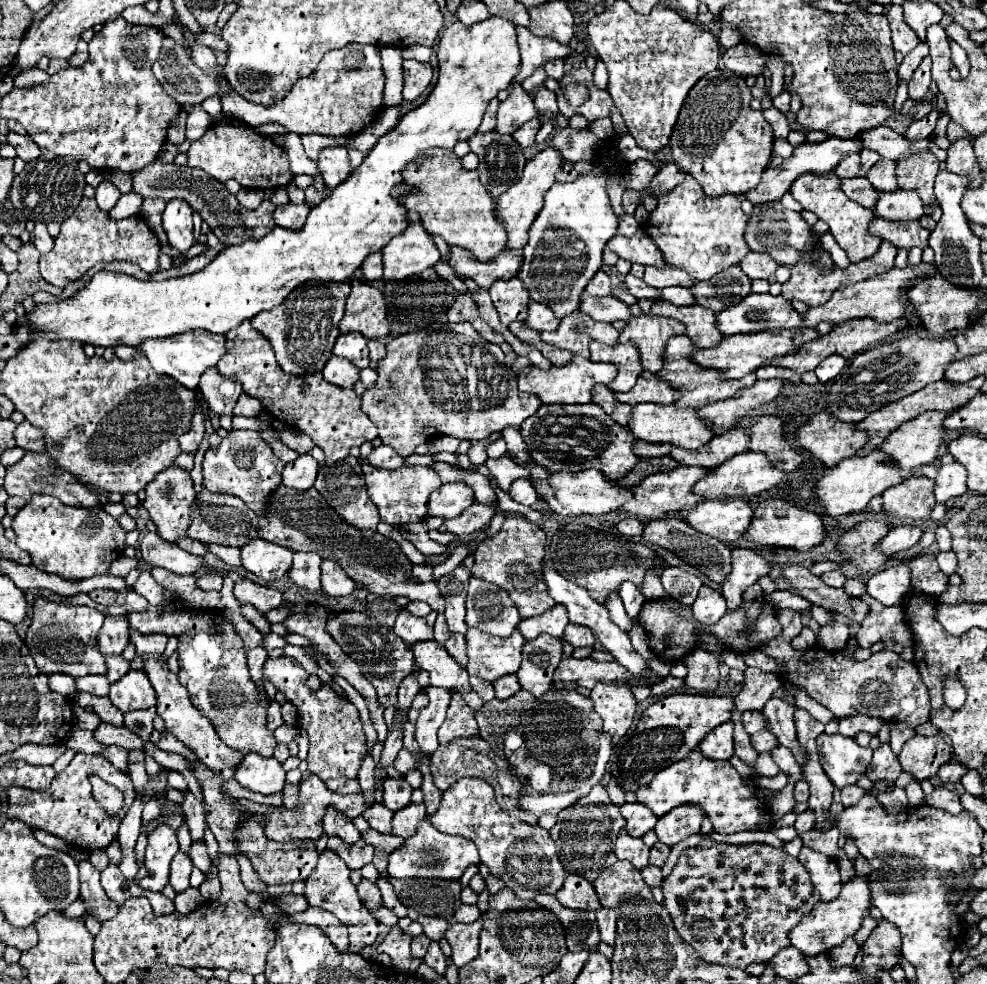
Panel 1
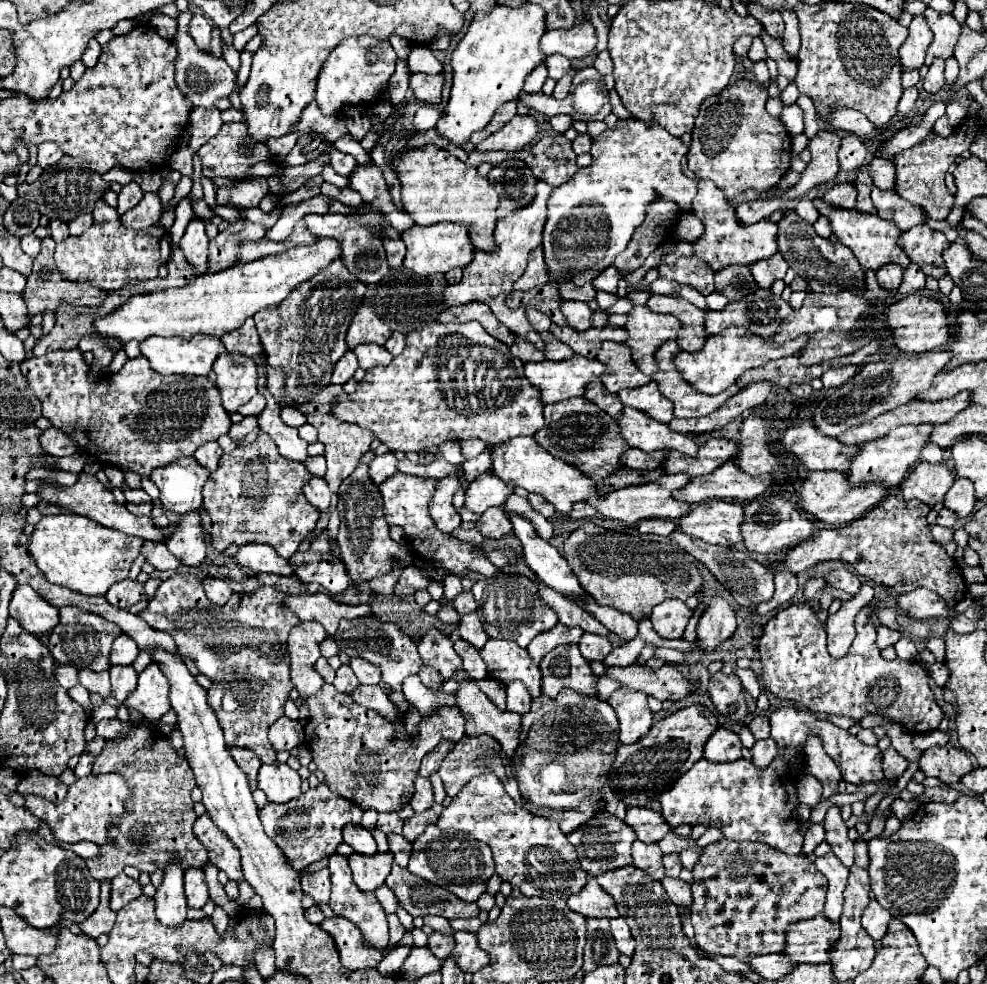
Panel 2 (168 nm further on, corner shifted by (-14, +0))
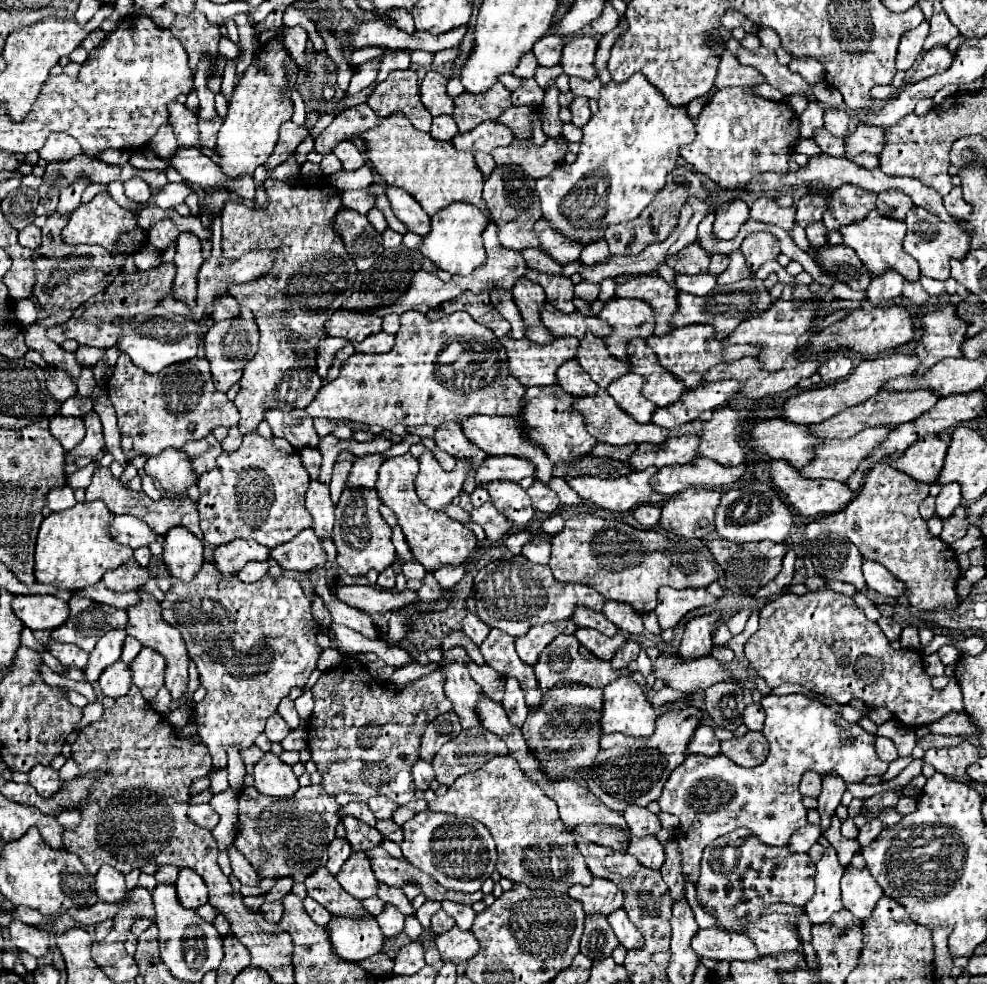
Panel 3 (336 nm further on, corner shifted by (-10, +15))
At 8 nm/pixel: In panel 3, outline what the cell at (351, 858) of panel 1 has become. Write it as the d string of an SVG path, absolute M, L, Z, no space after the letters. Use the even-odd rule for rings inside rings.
M352 853L342 865L342 871L336 875L336 879L354 899L376 897L378 881L374 877L370 857L366 853Z

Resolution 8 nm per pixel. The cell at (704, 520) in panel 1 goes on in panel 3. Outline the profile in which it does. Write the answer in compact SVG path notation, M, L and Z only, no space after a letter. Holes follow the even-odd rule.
M686 489L664 501L660 527L680 537L704 539L716 533L714 519L720 499L722 493L714 489Z

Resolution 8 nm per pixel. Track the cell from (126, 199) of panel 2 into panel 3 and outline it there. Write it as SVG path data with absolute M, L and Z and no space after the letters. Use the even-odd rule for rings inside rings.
M132 177L124 183L124 191L126 191L126 197L128 199L134 199L134 201L140 201L140 203L146 203L148 197L150 197L150 187L140 179L140 177Z

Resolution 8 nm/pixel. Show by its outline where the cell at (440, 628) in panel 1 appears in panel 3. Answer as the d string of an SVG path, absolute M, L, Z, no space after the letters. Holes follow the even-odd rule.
M426 573L424 585L418 589L418 599L432 603L432 601L438 601L440 597L442 597L442 587L438 587L438 581L434 579L432 573Z

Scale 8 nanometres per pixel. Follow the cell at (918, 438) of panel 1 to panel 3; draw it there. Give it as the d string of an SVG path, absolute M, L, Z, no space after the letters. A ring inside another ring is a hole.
M896 425L866 427L862 433L850 439L826 439L822 445L818 445L814 461L800 473L816 479L846 481L858 469L858 465L882 445L894 427Z

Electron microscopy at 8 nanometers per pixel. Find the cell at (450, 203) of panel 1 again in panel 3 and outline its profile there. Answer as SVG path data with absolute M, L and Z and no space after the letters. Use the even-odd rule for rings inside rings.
M402 113L382 119L378 127L368 129L358 137L366 141L370 163L384 177L384 181L408 191L422 205L428 217L456 201L486 209L486 201L482 199L482 187L486 179L478 169L474 155L458 151L450 141L438 141L430 133L416 131Z

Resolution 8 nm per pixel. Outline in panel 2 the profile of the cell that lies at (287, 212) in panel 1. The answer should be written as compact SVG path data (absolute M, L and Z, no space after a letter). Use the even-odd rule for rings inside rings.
M308 214L302 220L312 234L316 234L320 238L338 240L338 244L342 248L344 266L358 280L362 280L366 286L368 284L378 284L388 274L388 262L386 262L386 252L384 252L382 240L374 240L374 236L370 236L370 232L366 232L366 228L362 228L362 224L350 224L350 220L346 220L346 216L342 216L342 214L324 214L324 216Z

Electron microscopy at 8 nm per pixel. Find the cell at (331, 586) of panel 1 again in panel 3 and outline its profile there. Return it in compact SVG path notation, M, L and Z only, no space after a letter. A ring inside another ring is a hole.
M304 529L288 541L286 545L278 545L270 551L270 557L282 567L282 569L292 569L292 571L310 571L318 565L328 563L328 555L322 549L322 541L314 533L314 529Z

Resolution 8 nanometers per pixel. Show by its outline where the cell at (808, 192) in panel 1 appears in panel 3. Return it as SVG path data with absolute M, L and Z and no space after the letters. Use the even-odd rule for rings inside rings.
M874 211L870 215L866 215L862 221L858 223L852 223L852 225L842 225L840 229L840 235L844 239L844 243L848 247L852 247L858 257L862 259L862 263L868 267L868 271L872 275L876 273L884 273L888 267L896 269L904 279L910 279L910 281L916 281L920 277L920 269L918 269L918 263L902 251L902 237L906 235L906 223L904 221L894 221L890 217L884 217L880 211Z

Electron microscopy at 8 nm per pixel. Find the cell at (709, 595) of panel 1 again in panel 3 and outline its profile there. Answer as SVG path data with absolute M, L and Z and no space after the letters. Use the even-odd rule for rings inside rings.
M720 611L692 617L686 623L678 655L682 659L696 659L696 657L708 655L712 651L712 647L714 647L712 631L714 631L718 621L722 621L722 613Z

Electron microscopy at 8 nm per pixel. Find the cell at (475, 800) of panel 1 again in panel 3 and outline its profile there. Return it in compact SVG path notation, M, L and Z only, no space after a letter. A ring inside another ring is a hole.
M496 755L484 765L484 769L458 777L448 787L446 795L428 805L432 811L480 821L492 833L496 843L498 873L514 883L524 883L530 889L566 893L572 885L590 885L592 881L572 831L560 821L558 805L524 777L510 755Z

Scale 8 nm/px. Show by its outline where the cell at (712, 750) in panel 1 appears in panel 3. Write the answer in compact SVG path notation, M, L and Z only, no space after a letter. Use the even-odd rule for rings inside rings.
M700 725L688 743L688 753L702 753L708 757L718 755L720 753L720 741L714 735L714 729L708 725Z

